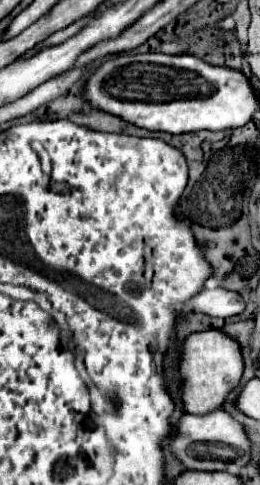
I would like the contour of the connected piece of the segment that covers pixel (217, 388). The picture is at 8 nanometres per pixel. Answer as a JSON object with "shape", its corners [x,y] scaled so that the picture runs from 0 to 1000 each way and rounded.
{"shape":[[[788,680],[735,689],[704,709],[704,742],[696,742],[696,771],[704,771],[704,833],[727,854],[804,854],[858,837],[881,808],[904,804],[935,775],[935,730],[927,713],[904,697],[873,693],[850,680]]]}

